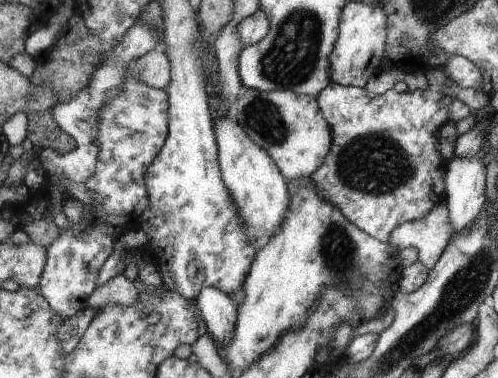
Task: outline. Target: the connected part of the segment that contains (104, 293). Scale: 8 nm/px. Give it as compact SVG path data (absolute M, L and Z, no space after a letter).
M119 274L93 291L93 295L87 299L87 304L92 307L119 304L129 308L130 306L136 306L140 302L141 294L137 289L137 285L131 279Z

